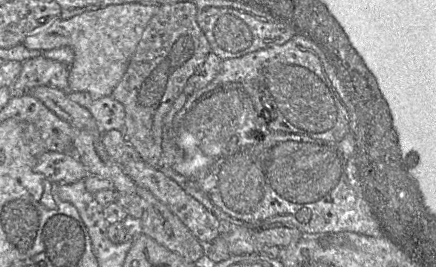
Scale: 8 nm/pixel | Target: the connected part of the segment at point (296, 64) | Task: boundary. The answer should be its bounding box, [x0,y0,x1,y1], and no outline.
[170,36,384,238]

